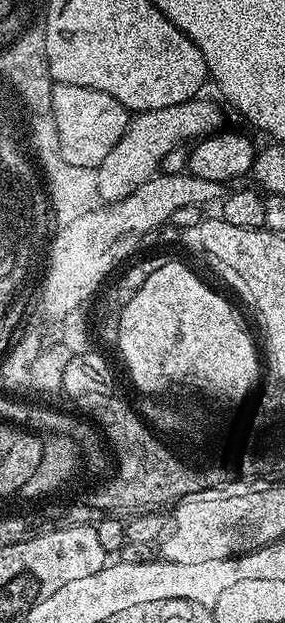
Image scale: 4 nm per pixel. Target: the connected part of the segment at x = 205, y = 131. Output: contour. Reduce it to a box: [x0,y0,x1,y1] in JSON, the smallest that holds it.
[96,96,223,203]

